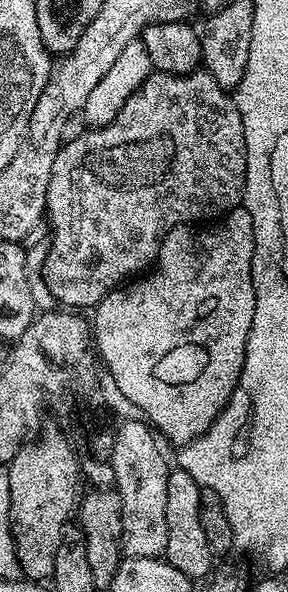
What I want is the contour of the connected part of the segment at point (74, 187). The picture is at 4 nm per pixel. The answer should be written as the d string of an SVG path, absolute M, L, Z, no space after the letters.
M203 70L189 72L187 76L151 71L109 125L101 128L89 127L85 131L73 140L72 137L65 139L60 145L58 154L54 158L54 170L50 170L50 186L48 187L46 224L52 227L52 245L49 246L48 253L44 256L44 284L48 287L49 294L60 303L57 305L68 310L95 309L96 304L102 302L102 298L106 298L106 294L121 287L129 278L143 273L160 253L160 242L168 229L177 226L192 226L197 222L212 222L224 213L241 207L246 182L246 138L240 112L236 108L235 99L225 88L218 86L218 82L214 82L212 75Z

